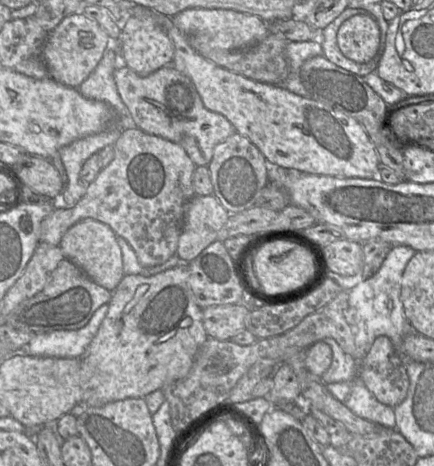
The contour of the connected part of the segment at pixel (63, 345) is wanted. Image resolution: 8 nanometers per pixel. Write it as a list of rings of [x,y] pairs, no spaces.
[[[109,304],[101,305],[82,328],[35,335],[27,345],[27,353],[42,357],[81,358],[96,335],[108,307]]]

